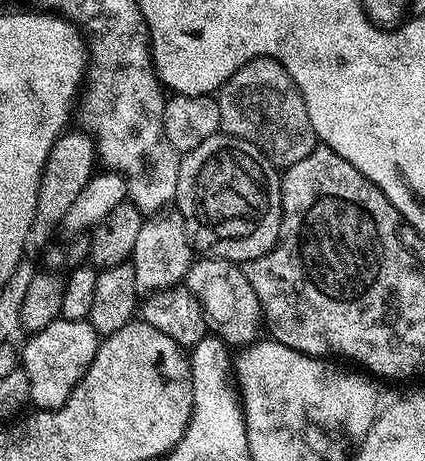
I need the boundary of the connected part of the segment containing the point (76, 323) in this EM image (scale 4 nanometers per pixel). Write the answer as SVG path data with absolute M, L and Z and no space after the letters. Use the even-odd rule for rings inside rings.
M57 318L50 325L29 337L26 348L21 349L20 364L25 369L31 382L29 403L38 410L49 410L64 406L72 394L72 390L84 378L88 366L92 366L92 358L96 358L96 350L100 343L98 331L90 325L89 319L63 320Z

